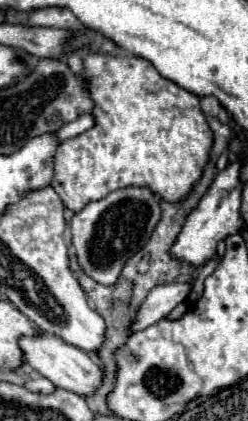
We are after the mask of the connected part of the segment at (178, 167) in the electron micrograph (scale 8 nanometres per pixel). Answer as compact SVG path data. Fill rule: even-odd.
M89 53L85 61L85 79L95 101L95 127L67 139L59 145L55 155L55 177L51 187L57 191L65 207L81 211L87 203L99 201L115 189L123 187L147 187L169 203L187 199L195 183L201 179L213 147L213 133L199 107L199 97L181 89L173 81L161 77L157 69L135 55L113 57L101 53Z

